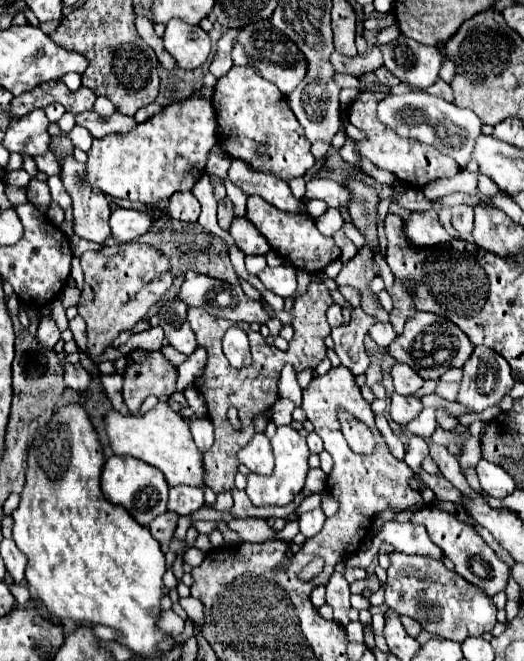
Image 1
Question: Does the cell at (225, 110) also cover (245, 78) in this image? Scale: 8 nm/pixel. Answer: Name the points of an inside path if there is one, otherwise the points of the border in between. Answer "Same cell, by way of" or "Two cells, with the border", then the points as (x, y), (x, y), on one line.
Same cell, by way of (239, 95)

